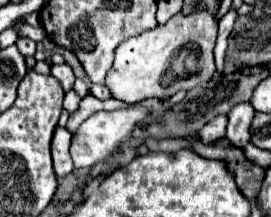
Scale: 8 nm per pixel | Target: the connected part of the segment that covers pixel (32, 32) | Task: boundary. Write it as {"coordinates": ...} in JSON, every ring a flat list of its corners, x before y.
{"coordinates":[[23,26,21,30,19,30,19,36,27,36,27,38,31,38,31,40,35,40,35,42,41,42,43,38,45,38,45,30,41,28,41,26]]}

